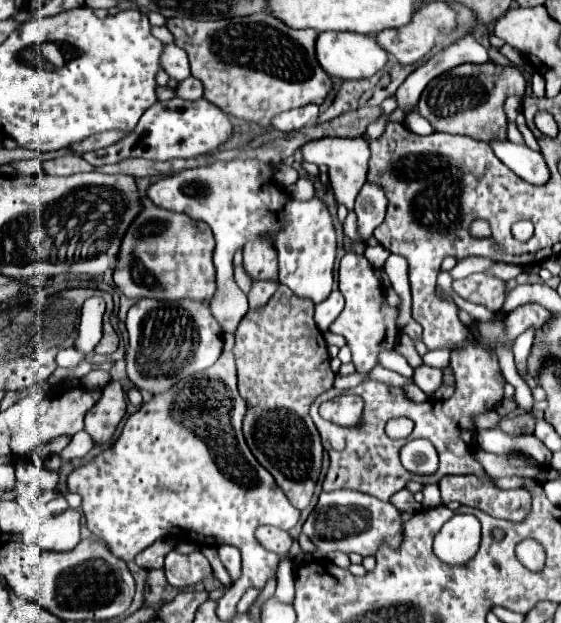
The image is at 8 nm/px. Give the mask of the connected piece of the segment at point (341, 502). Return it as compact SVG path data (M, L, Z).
M332 491L322 493L316 509L310 513L308 521L302 527L302 533L310 537L310 541L322 551L342 551L342 553L360 553L362 557L376 555L382 543L390 549L400 549L404 541L404 523L400 519L400 511L390 501L380 501L368 493L360 491Z

